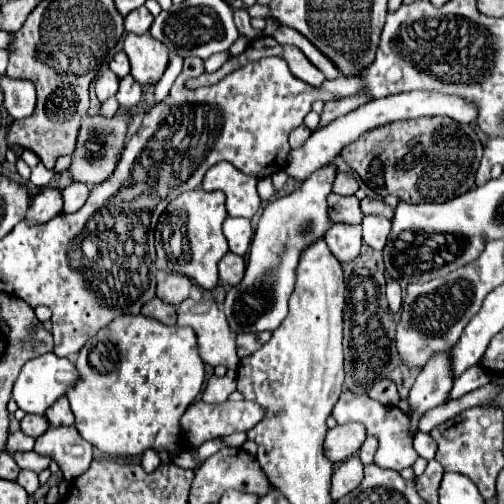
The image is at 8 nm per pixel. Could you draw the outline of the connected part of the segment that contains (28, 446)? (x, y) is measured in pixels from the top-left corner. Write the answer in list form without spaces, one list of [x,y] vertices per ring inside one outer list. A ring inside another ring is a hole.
[[[17,431],[17,433],[9,435],[7,451],[9,451],[9,453],[15,453],[15,451],[31,451],[33,445],[35,445],[35,439],[33,439],[33,437],[27,437],[25,433]]]

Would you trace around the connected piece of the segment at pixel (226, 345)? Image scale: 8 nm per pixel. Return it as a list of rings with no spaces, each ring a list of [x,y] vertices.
[[[185,299],[177,307],[177,325],[179,327],[191,327],[197,335],[199,343],[199,355],[203,363],[207,365],[225,365],[229,369],[235,369],[239,365],[240,359],[235,353],[235,335],[225,319],[225,313],[219,309],[219,305],[213,299],[203,299],[201,303],[195,303],[193,299]]]

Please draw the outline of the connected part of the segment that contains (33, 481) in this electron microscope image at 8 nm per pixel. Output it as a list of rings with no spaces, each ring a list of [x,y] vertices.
[[[23,469],[17,477],[17,483],[29,493],[33,495],[37,489],[39,489],[39,479],[37,479],[37,473],[35,471],[29,471],[29,469]]]

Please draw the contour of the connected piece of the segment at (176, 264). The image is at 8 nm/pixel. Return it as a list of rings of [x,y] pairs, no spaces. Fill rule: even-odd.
[[[193,189],[167,205],[159,223],[155,227],[155,247],[157,247],[157,267],[171,273],[185,275],[193,279],[203,289],[213,289],[219,281],[217,263],[229,251],[227,239],[221,231],[221,225],[227,217],[225,195],[221,191],[203,191]]]

